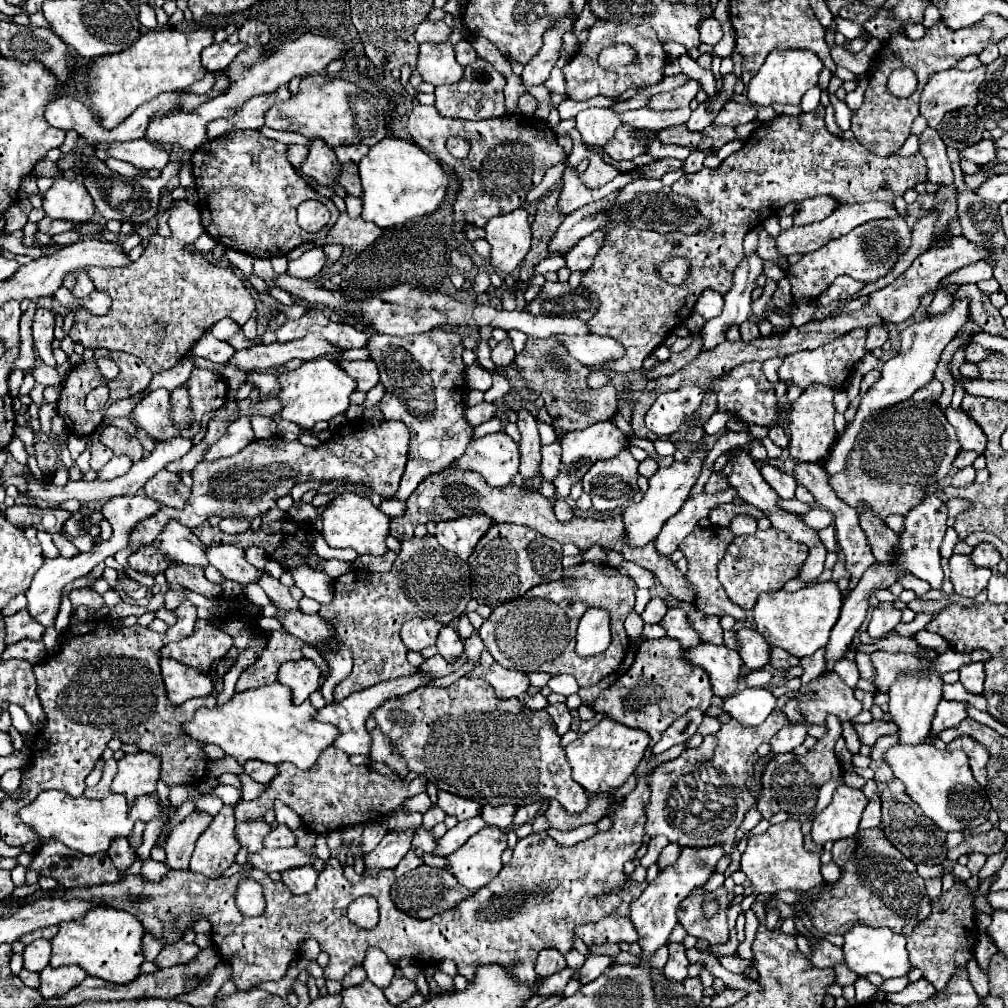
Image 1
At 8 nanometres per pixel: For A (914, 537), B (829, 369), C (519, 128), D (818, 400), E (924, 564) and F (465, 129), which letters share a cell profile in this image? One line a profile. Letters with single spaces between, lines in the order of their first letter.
A E
B
C F
D

